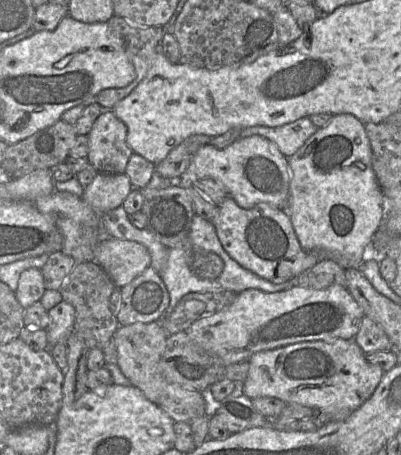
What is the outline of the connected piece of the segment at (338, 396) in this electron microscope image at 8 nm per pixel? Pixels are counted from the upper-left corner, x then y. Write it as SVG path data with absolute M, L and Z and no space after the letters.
M334 338L303 341L254 353L249 359L249 370L239 391L249 399L275 397L288 403L313 408L326 422L341 421L350 416L374 393L384 375L383 369L367 361L365 352L354 339Z

